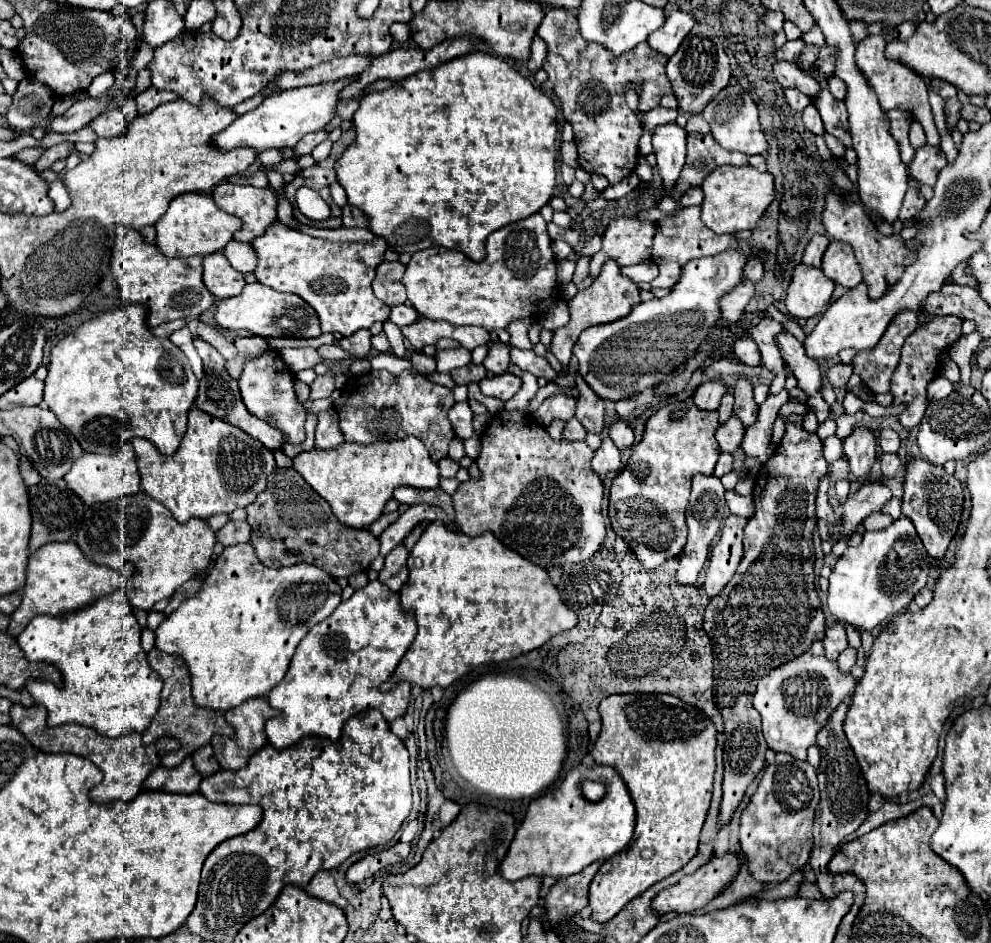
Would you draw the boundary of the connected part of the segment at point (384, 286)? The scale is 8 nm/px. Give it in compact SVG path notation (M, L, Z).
M384 261L376 269L376 277L372 281L374 295L390 307L406 301L406 289L402 285L404 271L406 271L406 265L402 265L400 261L392 261L392 263Z

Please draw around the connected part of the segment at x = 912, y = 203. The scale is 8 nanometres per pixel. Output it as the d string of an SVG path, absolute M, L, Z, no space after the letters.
M910 187L906 191L906 197L904 197L904 203L902 203L902 211L900 211L900 221L908 221L912 219L914 215L918 215L926 205L926 199L922 197L922 193L914 187Z

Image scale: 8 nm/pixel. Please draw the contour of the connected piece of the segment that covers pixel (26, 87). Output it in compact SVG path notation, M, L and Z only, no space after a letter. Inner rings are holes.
M26 77L18 83L16 93L12 95L12 105L6 111L8 127L16 133L32 131L36 127L44 127L50 119L54 105L54 95L44 83Z

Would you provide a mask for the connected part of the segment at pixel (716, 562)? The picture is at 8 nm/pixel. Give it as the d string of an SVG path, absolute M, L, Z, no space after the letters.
M726 515L724 517L724 529L718 539L718 543L712 547L712 553L708 557L708 569L706 569L706 581L704 591L712 599L720 593L720 589L732 579L736 573L736 567L742 559L742 537L744 537L744 525L746 519L740 515Z

